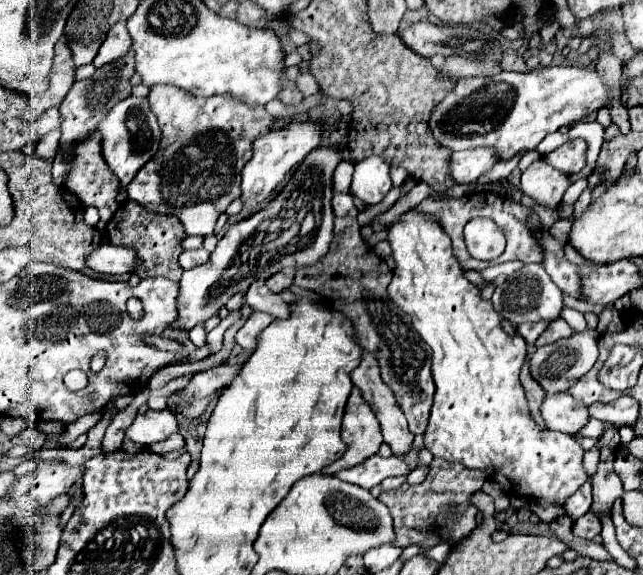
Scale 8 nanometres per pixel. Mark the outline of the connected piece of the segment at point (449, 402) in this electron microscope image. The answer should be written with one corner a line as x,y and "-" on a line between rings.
411,208
387,230
395,261
393,280
387,288
389,298
411,316
413,328
433,350
431,360
437,392
423,434
425,448
447,462
461,462
463,466
485,472
489,480
501,484
505,494
565,504
565,500
589,480
581,464
585,450
571,434
541,428
529,414
527,398
519,382
519,370
527,354
525,340
513,338
503,330
501,314
493,310
491,300
481,298
481,288
465,278
465,272
453,254
451,238
431,214
421,214
417,208

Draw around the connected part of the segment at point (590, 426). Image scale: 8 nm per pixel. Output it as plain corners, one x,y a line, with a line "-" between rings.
589,418
587,426
585,426
583,430
579,430
577,436
583,436
583,438
593,436
593,438
597,438
597,436
601,436
603,432
605,432
605,422
601,422
601,420
597,420
597,418

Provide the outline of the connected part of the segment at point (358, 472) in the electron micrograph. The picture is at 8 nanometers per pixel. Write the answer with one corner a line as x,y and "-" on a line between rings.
379,454
367,458
363,464
349,468
349,470
341,470
335,476
343,482
349,484
357,484
361,488
373,488
377,484
381,484
385,478
389,476
407,476
411,472
409,464
403,460
403,456
389,456
389,458
381,458

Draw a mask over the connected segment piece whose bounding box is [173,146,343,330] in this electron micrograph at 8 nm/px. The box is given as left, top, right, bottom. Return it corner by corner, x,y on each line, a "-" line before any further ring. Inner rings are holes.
319,146
311,150
309,156
293,168
291,180
263,210
229,226
217,248
211,252
209,262
183,272
177,298
179,318
173,326
191,330
197,322
217,314
231,294
245,292
249,282
267,280
285,266
311,266
323,258
333,240
333,172
341,160
339,148
-
287,250
295,250
297,254
289,254

